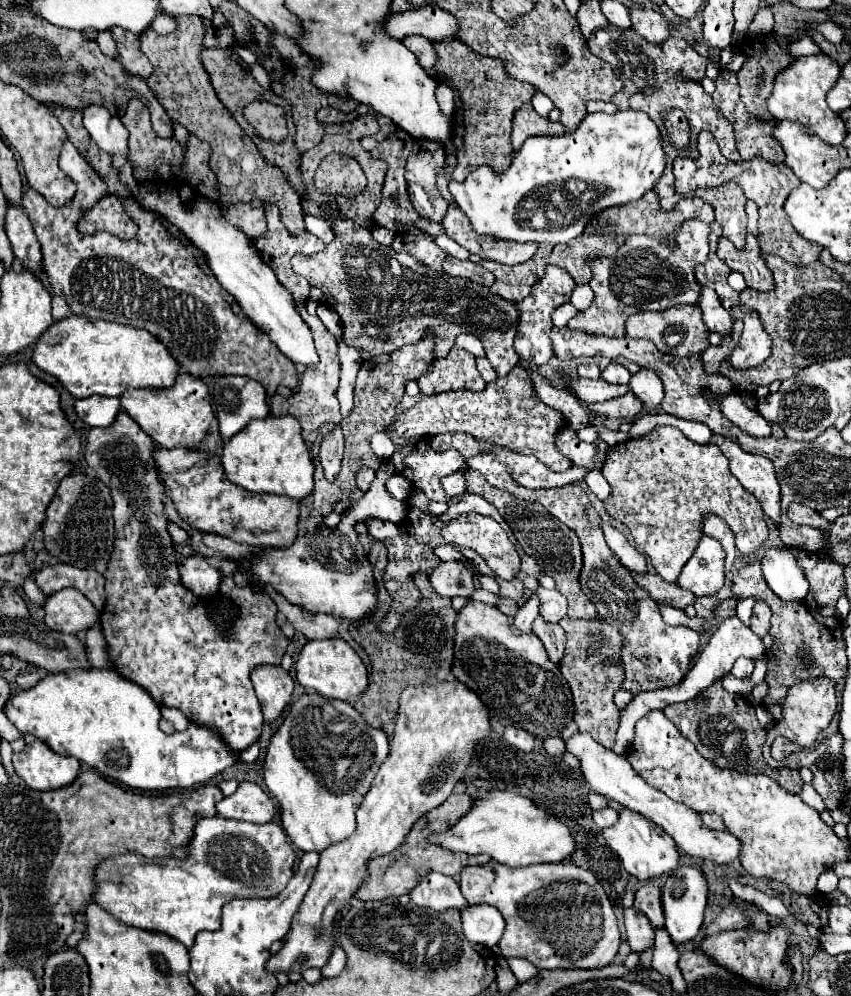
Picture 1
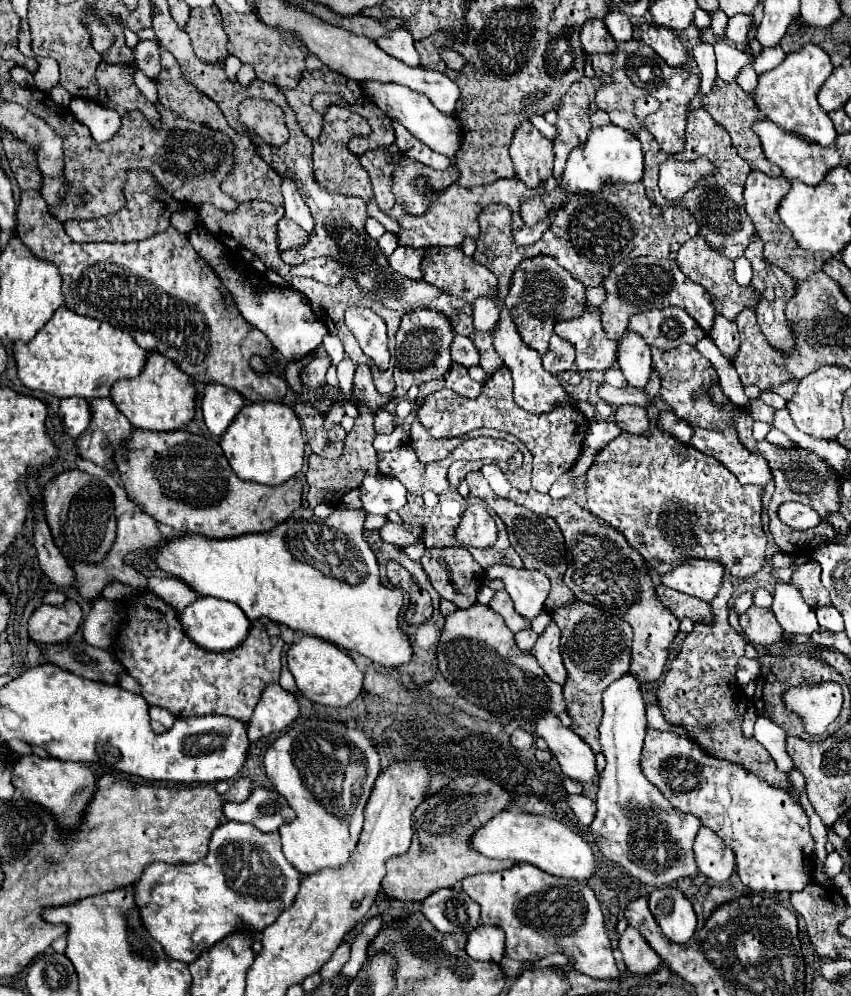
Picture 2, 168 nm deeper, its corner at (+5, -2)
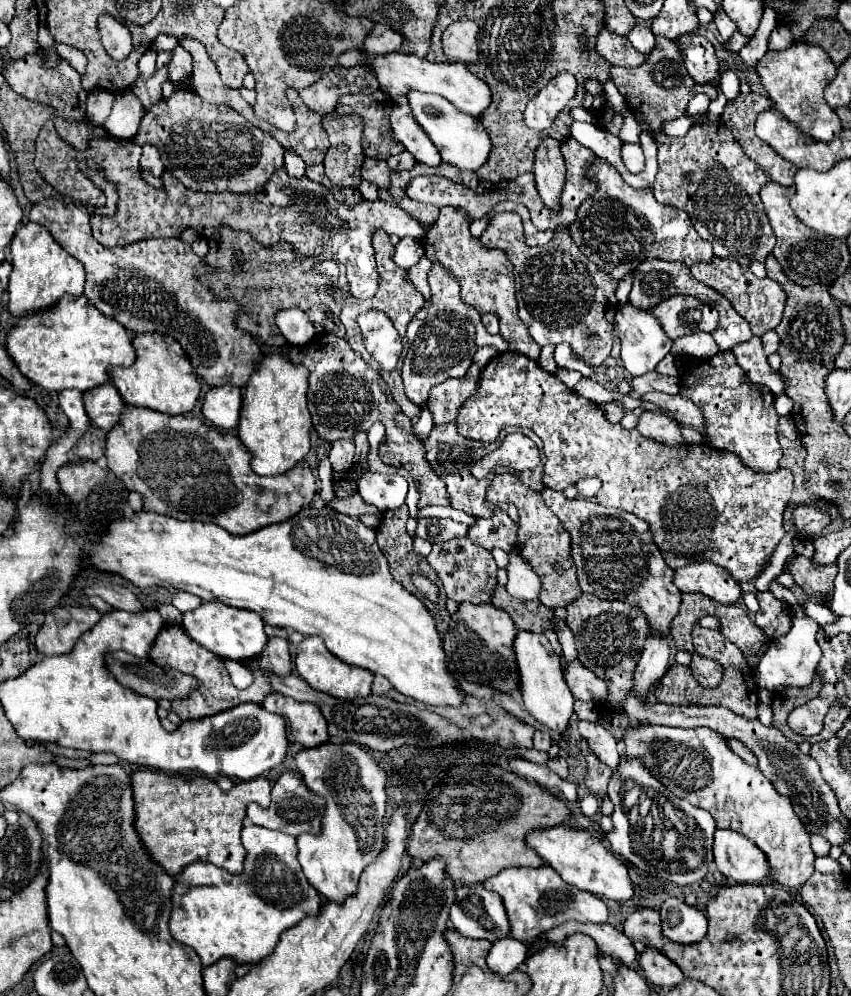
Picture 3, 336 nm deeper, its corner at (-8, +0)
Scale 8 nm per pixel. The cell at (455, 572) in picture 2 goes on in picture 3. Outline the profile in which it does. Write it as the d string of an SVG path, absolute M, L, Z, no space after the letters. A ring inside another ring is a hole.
M455 538L447 542L433 544L431 554L427 556L429 566L437 572L437 576L443 582L447 598L455 602L491 602L491 594L497 586L497 564L489 550L483 550L483 546L475 546L469 538Z

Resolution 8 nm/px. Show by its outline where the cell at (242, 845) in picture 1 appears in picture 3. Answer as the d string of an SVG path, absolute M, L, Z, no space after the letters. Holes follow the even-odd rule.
M245 826L241 832L241 840L245 842L245 850L247 850L247 858L245 858L247 870L243 874L235 876L219 866L195 862L193 866L187 866L183 870L181 874L183 886L179 884L179 876L175 878L171 934L177 942L191 946L199 954L203 966L211 966L221 958L229 958L235 964L257 964L273 954L285 930L293 928L305 916L317 916L321 910L321 896L317 894L315 888L309 886L305 874L301 872L297 860L297 840L293 836L277 830L267 830L261 826Z

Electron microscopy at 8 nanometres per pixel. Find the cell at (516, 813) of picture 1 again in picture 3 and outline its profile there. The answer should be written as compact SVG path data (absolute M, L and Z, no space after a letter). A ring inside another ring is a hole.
M569 826L535 830L527 836L527 846L535 848L537 854L563 878L563 882L579 890L591 892L599 898L617 900L617 902L633 898L633 884L631 884L627 866L615 854L611 854L599 838L595 838L589 832L575 830Z

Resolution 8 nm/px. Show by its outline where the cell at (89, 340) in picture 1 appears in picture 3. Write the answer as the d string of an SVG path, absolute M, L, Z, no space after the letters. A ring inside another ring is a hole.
M85 294L63 298L63 302L59 302L55 310L47 310L47 314L19 318L7 332L5 348L25 378L55 392L67 388L77 388L81 392L91 390L109 382L109 366L131 366L135 362L131 336L119 322L99 314Z

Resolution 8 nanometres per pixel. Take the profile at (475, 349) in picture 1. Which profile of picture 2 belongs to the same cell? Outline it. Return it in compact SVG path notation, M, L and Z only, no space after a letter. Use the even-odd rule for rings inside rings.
M456 334L450 346L450 352L452 352L452 360L458 364L464 364L466 368L478 364L478 350L474 348L474 342L466 336Z

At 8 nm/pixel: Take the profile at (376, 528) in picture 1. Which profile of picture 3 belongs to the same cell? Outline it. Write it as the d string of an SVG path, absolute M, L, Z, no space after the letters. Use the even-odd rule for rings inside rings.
M421 518L417 522L417 536L429 542L447 542L451 538L465 538L469 526L453 522L449 518Z

